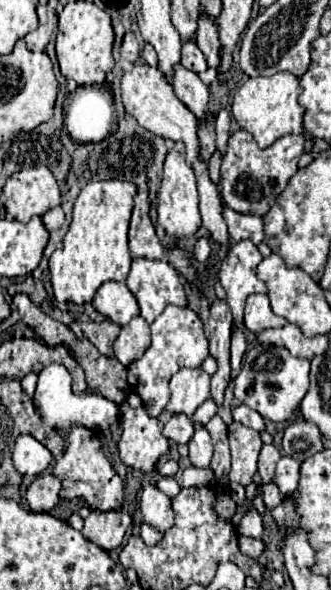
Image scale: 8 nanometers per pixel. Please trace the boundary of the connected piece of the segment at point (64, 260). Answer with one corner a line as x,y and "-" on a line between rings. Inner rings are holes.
115,178
91,181
81,188
73,206
73,220
61,248
49,258
53,294
59,305
65,306
63,311
82,313
83,309
79,307
93,300
103,282
123,282
127,278
131,266
127,230
135,192
135,184

